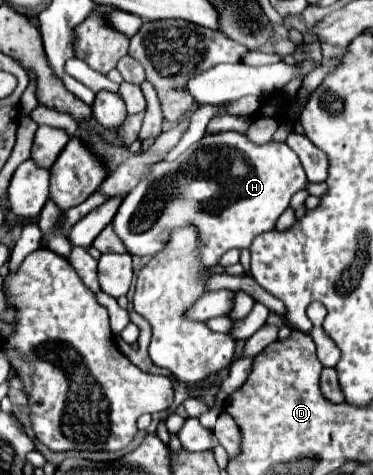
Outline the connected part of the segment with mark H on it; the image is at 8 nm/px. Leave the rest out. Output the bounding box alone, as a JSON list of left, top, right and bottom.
[112,133,308,267]

